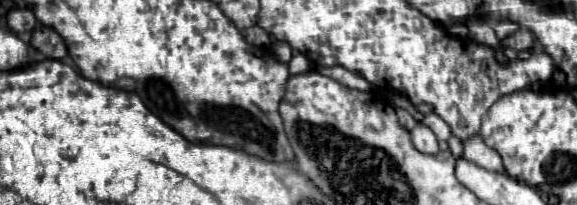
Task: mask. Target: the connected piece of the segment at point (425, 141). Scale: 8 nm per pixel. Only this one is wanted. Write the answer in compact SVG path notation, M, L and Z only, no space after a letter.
M416 123L416 127L410 131L410 135L412 135L412 143L418 151L430 153L430 127L426 127L424 123Z

